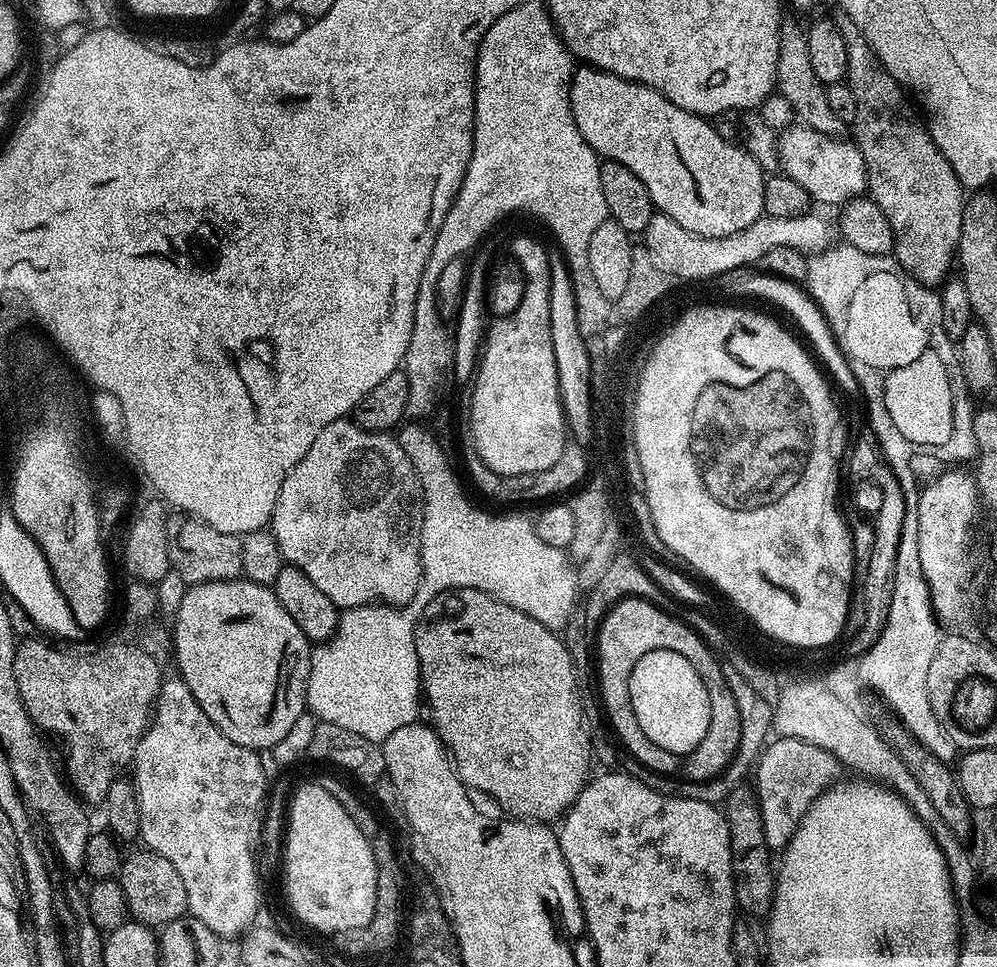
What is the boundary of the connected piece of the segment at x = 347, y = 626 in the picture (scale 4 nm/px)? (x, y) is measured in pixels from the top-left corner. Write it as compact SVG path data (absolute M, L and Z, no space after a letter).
M405 423L399 429L398 439L406 458L416 467L420 485L424 491L424 517L420 535L420 557L422 574L420 588L408 604L389 606L387 604L363 604L361 608L345 608L340 612L336 633L312 649L312 665L308 675L307 711L317 721L342 726L350 734L360 734L370 742L383 745L394 730L401 726L417 723L416 711L422 708L422 685L420 663L416 653L416 622L427 606L440 592L451 588L477 588L501 600L514 610L522 610L534 622L542 622L555 632L566 627L572 616L572 607L578 604L577 569L568 565L570 556L565 549L546 546L538 538L535 523L524 516L491 516L468 501L458 477L452 473L450 456L442 452L431 427Z

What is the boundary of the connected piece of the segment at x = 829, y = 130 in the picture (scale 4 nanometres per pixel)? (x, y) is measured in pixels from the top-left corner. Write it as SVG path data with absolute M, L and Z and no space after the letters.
M785 19L780 26L780 45L778 46L778 66L776 67L775 91L786 102L790 102L792 115L801 125L820 134L843 137L846 126L842 118L830 110L830 102L826 99L826 85L814 74L814 66L810 66L810 49L806 47L806 32L794 21Z

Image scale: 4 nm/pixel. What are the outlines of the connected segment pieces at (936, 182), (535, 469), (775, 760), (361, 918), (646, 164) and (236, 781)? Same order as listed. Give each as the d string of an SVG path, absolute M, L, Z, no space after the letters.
M843 14L837 15L835 22L846 42L846 83L854 94L856 103L850 132L856 135L854 143L865 160L865 172L868 175L867 195L880 207L882 214L886 214L886 222L890 224L890 230L893 232L896 263L917 285L937 286L936 284L947 278L948 271L954 268L954 261L958 256L966 189L954 174L950 162L946 162L942 150L938 150L938 146L932 140L931 131L921 121L920 125L912 117L912 112L904 101L905 89L880 65L880 59L866 42L862 30L858 30L852 19Z
M516 236L512 240L515 267L524 279L522 302L512 314L493 319L482 344L482 355L471 385L476 402L476 419L472 422L470 439L482 462L503 476L532 478L540 471L550 469L561 457L566 443L564 407L560 404L558 370L554 362L554 342L550 338L550 262L549 249L543 248L532 236Z
M781 736L773 739L760 753L754 771L756 771L754 795L760 807L766 842L770 849L782 850L796 833L797 826L808 813L808 807L827 788L831 788L841 779L842 765L834 754L827 753L818 746L812 746L798 738Z
M304 782L298 788L297 792L290 796L290 807L286 812L286 839L282 844L282 853L284 852L284 880L288 883L286 896L295 903L299 916L312 921L314 925L319 925L319 928L342 929L364 924L368 920L369 912L372 912L373 864L372 856L369 855L368 845L362 839L362 830L358 830L358 826L354 826L354 818L350 818L350 814L346 814L346 810L342 810L342 802L338 802L338 798L334 798L334 794L330 794L324 788L323 783L319 783L316 788L309 788Z
M580 66L572 73L570 106L574 114L574 122L580 131L580 139L586 141L596 151L597 156L603 158L605 161L621 163L631 173L636 174L641 179L642 185L649 191L653 209L657 213L674 218L674 222L678 222L678 226L682 226L682 230L690 230L690 234L698 234L706 238L726 238L726 234L738 234L738 230L746 230L746 226L750 226L750 222L754 222L758 217L764 215L764 181L766 179L766 173L760 168L758 162L751 157L744 146L741 146L739 143L738 145L731 144L712 125L715 123L709 122L703 116L696 116L692 112L682 110L682 106L674 106L674 102L670 102L662 94L658 94L658 90L654 90L645 84L639 84L633 80L627 80L621 76L604 72L601 68Z
M172 674L169 680L167 677L161 683L152 719L136 747L134 783L136 801L140 807L140 840L143 847L147 851L162 854L162 858L166 858L166 862L174 865L174 870L178 870L182 883L186 885L188 912L194 918L201 920L206 926L210 926L210 930L214 930L214 934L221 938L227 938L227 936L243 937L244 933L253 927L256 919L255 911L259 908L259 902L262 899L260 880L256 877L256 848L258 852L258 841L261 839L264 827L264 813L261 809L265 807L266 793L269 788L268 780L264 777L264 764L260 761L260 756L259 751L246 746L238 746L238 742L230 742L230 738L226 738L226 734L222 734L222 730L218 730L218 726L214 726L214 722L210 722L210 718L206 718L206 710L202 710L202 706L198 706L198 702L194 698L194 694L190 694L190 686L186 686L186 682L176 674Z

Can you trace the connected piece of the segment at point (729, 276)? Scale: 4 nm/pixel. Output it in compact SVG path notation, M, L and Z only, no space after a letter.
M752 268L730 270L718 278L719 284L722 291L729 292L732 296L749 296L752 300L765 300L766 303L777 304L782 311L789 312L796 319L797 326L804 331L803 339L810 345L811 351L818 357L819 363L826 369L827 375L833 381L844 380L844 384L852 384L854 374L850 370L844 353L836 345L832 330L828 327L828 319L820 313L820 307L801 285L793 284L791 280L783 280L777 276L769 276L767 272Z

